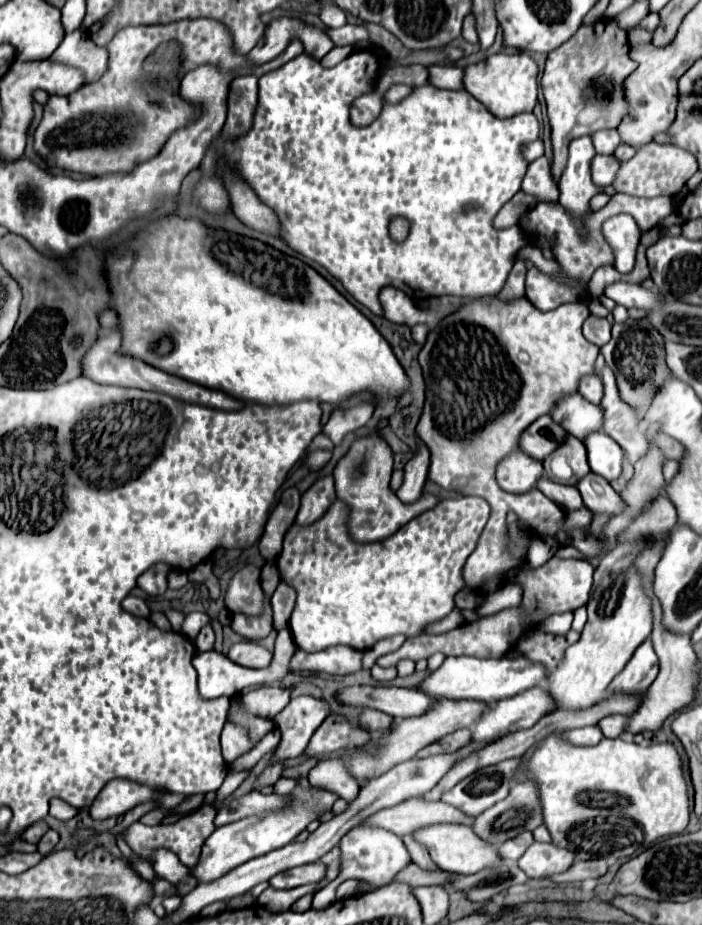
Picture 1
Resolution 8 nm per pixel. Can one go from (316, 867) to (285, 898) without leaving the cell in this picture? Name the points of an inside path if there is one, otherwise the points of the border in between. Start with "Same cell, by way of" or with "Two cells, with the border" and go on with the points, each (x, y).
Two cells, with the border (270, 887), (276, 890), (289, 890), (292, 888), (296, 888), (298, 886), (322, 883)

